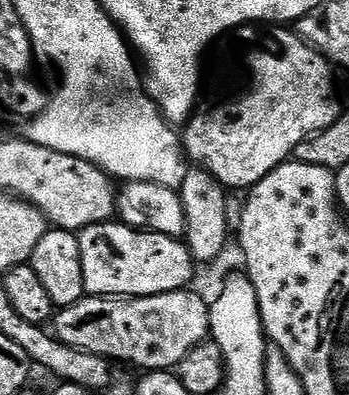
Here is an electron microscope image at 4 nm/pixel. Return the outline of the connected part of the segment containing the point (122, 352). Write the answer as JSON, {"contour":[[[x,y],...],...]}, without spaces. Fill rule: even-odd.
{"contour":[[[191,288],[174,290],[168,294],[154,294],[148,298],[104,298],[85,296],[77,304],[64,306],[54,315],[53,334],[65,345],[96,354],[112,363],[128,362],[140,366],[140,371],[171,370],[197,344],[208,341],[210,335],[210,307]]]}

